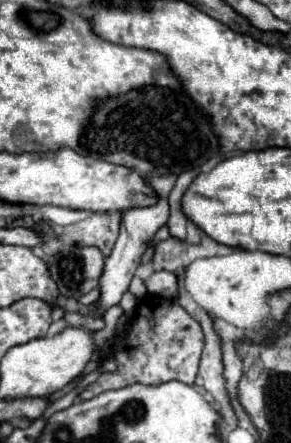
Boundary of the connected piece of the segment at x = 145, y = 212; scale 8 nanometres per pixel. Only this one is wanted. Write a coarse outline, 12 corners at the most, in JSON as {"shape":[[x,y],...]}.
{"shape":[[145,176],[159,196],[123,212],[99,278],[97,312],[117,306],[153,234],[167,222],[177,176]]}

